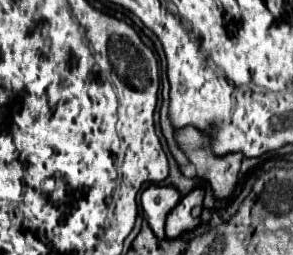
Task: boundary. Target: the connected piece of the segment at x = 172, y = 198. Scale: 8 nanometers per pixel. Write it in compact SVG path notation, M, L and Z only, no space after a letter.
M150 185L148 189L144 189L144 193L140 197L142 211L148 219L150 229L154 231L154 235L158 235L158 239L164 239L166 215L176 207L178 201L180 201L180 195L174 187Z

